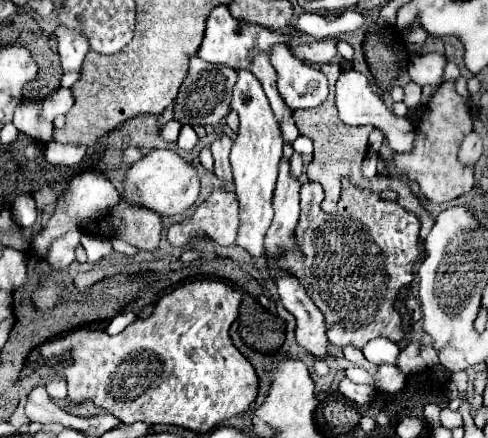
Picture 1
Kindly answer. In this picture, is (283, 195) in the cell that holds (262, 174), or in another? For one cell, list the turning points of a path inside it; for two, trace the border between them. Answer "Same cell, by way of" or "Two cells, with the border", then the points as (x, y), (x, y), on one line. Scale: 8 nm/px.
Two cells, with the border (264, 258), (265, 236), (274, 216), (273, 194), (277, 183), (280, 159), (283, 157)

